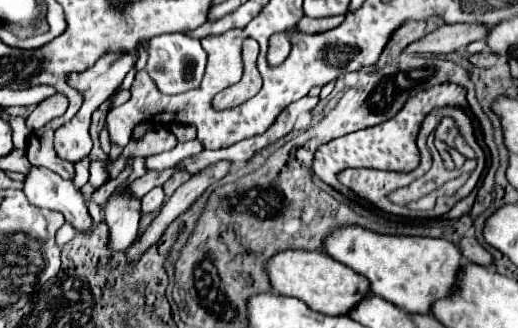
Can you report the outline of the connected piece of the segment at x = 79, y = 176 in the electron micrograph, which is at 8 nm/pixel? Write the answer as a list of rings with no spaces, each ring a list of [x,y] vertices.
[[[82,158],[78,164],[74,164],[72,182],[74,182],[76,190],[82,190],[82,186],[88,182],[88,162],[90,162],[90,158]]]

